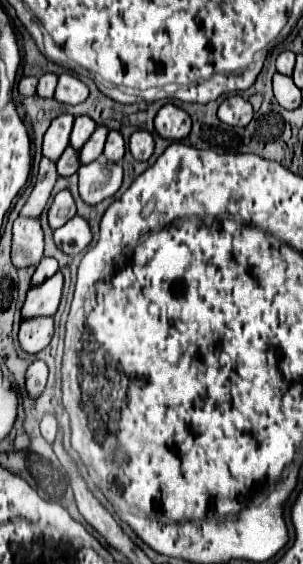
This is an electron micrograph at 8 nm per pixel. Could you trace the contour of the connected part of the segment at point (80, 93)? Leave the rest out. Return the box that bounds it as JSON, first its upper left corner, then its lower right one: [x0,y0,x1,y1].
[54,73,88,105]

